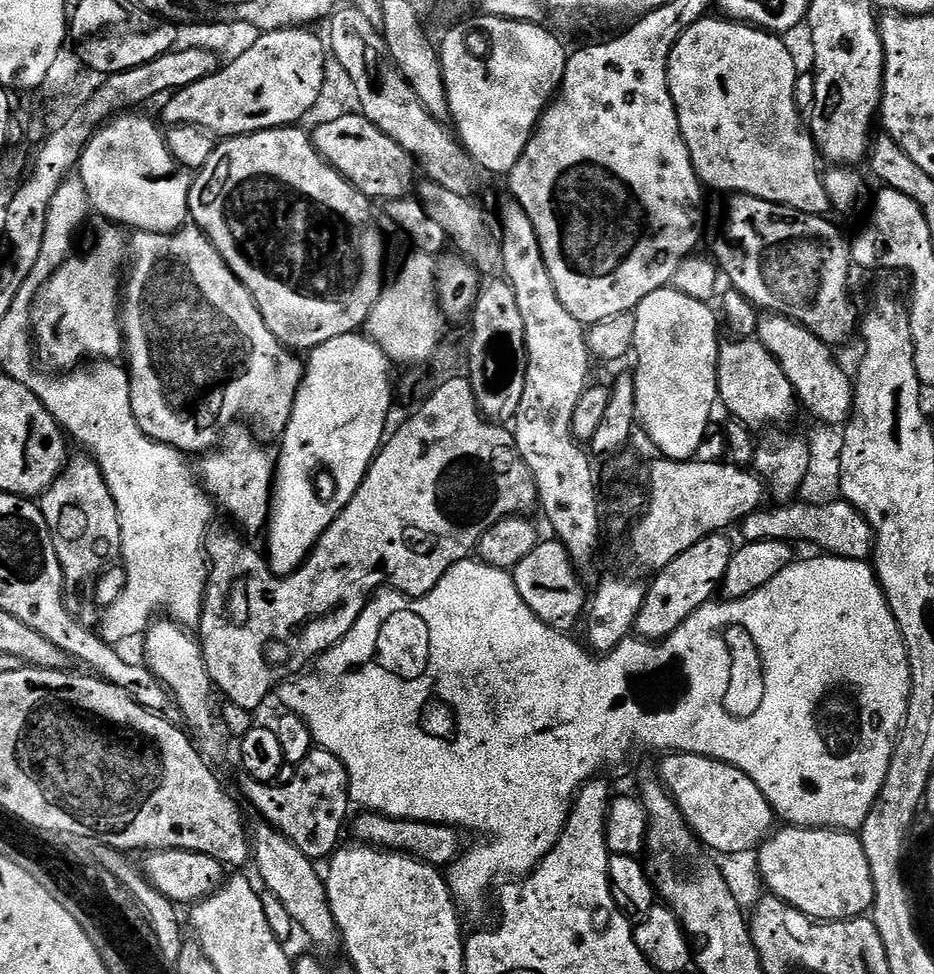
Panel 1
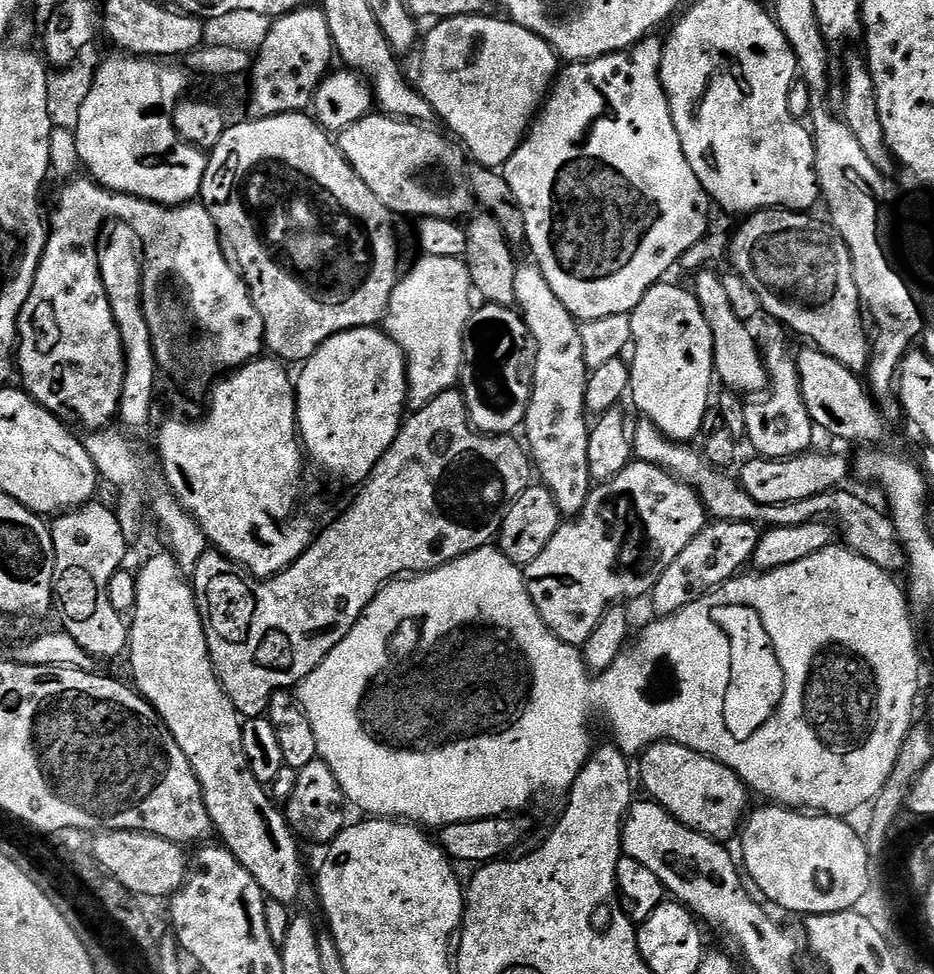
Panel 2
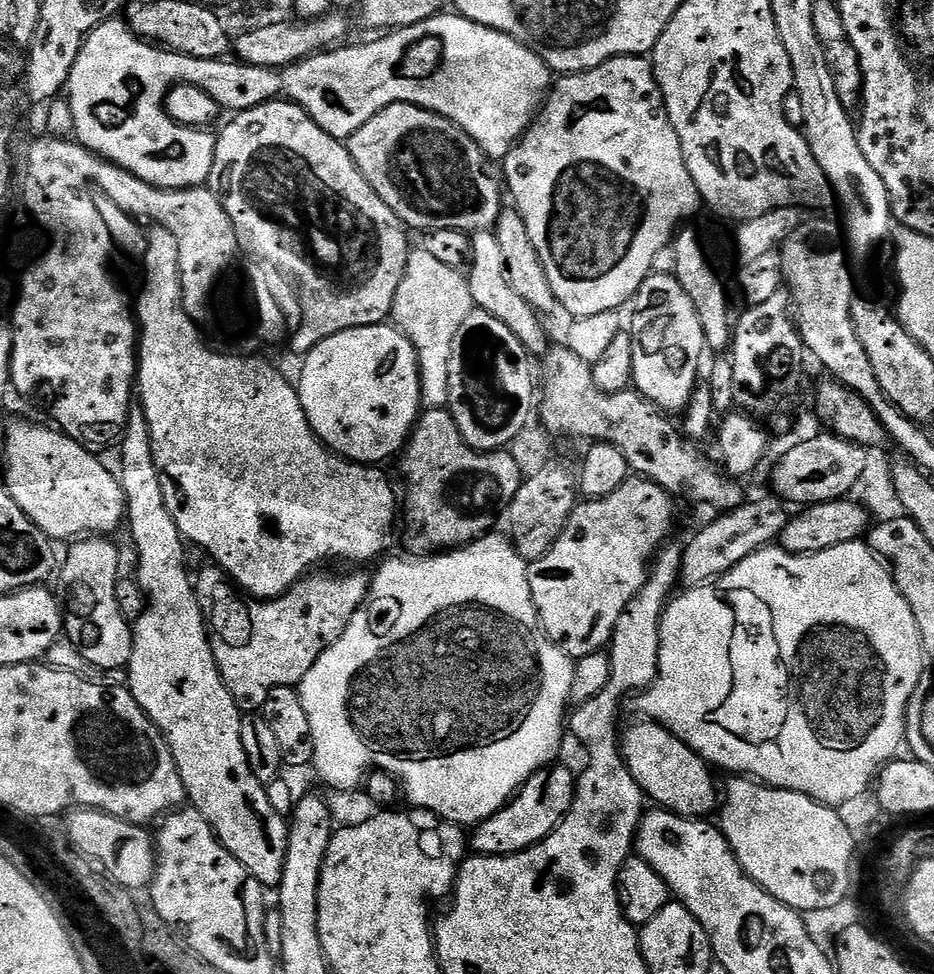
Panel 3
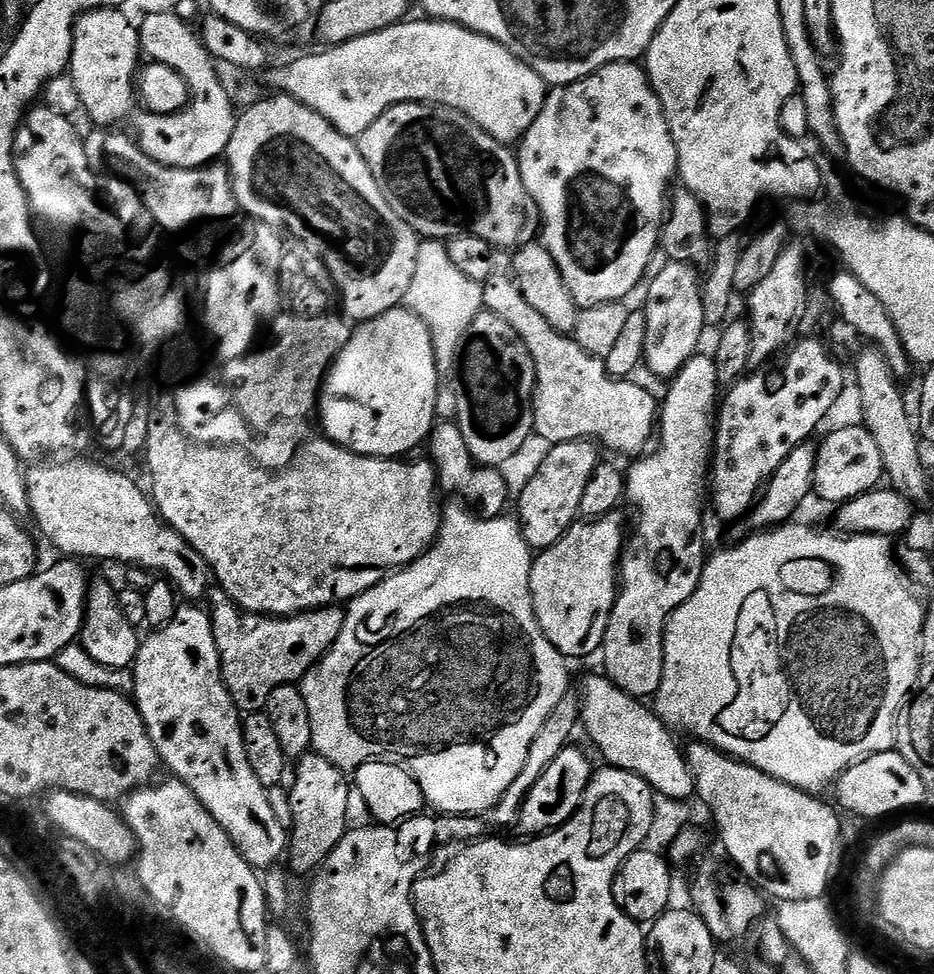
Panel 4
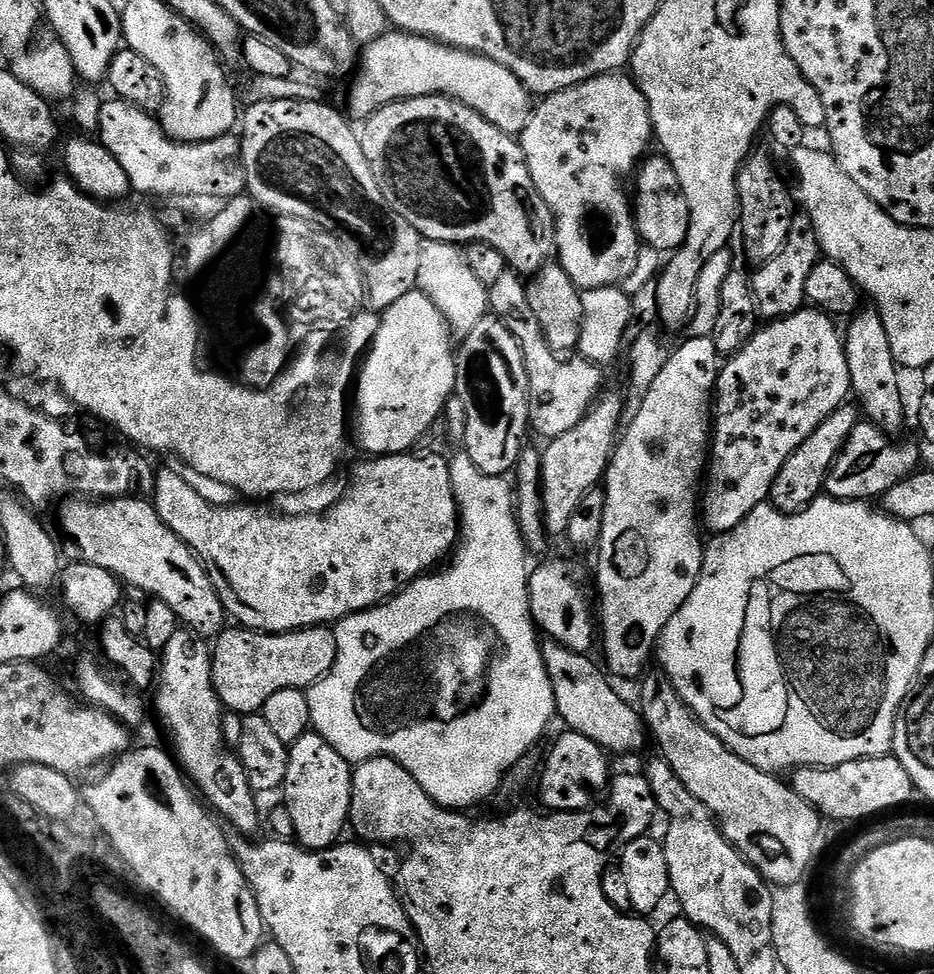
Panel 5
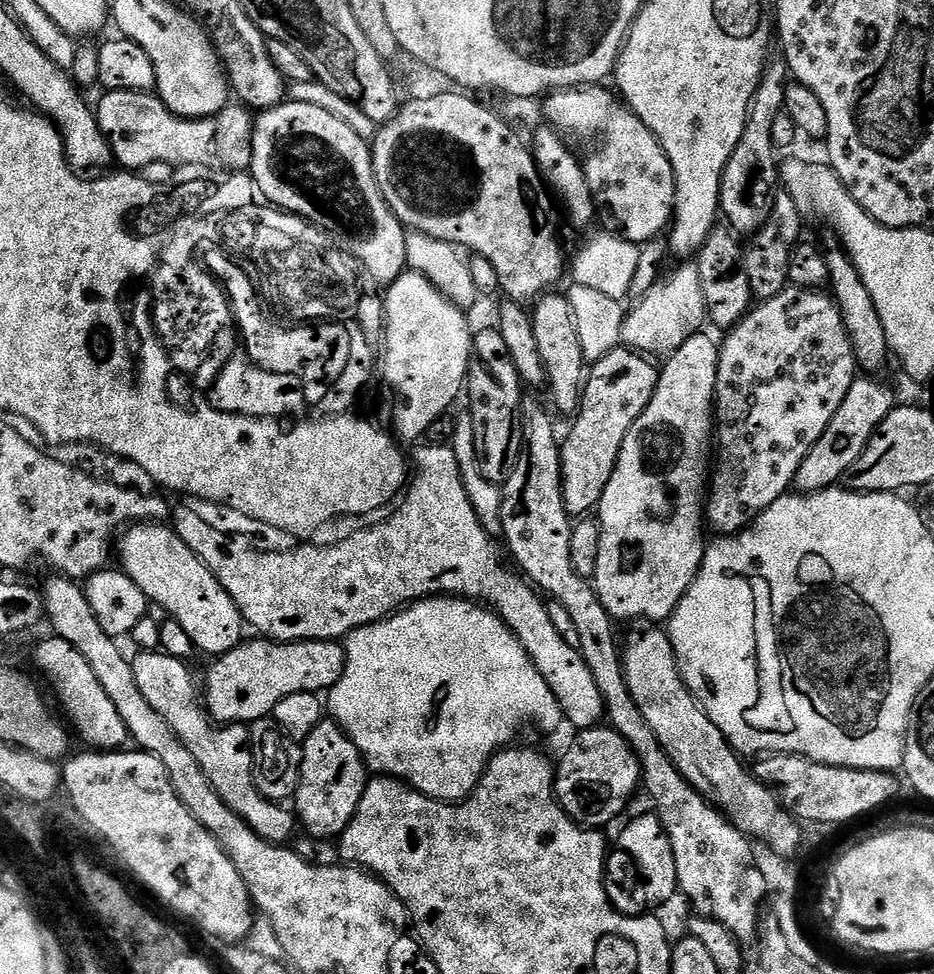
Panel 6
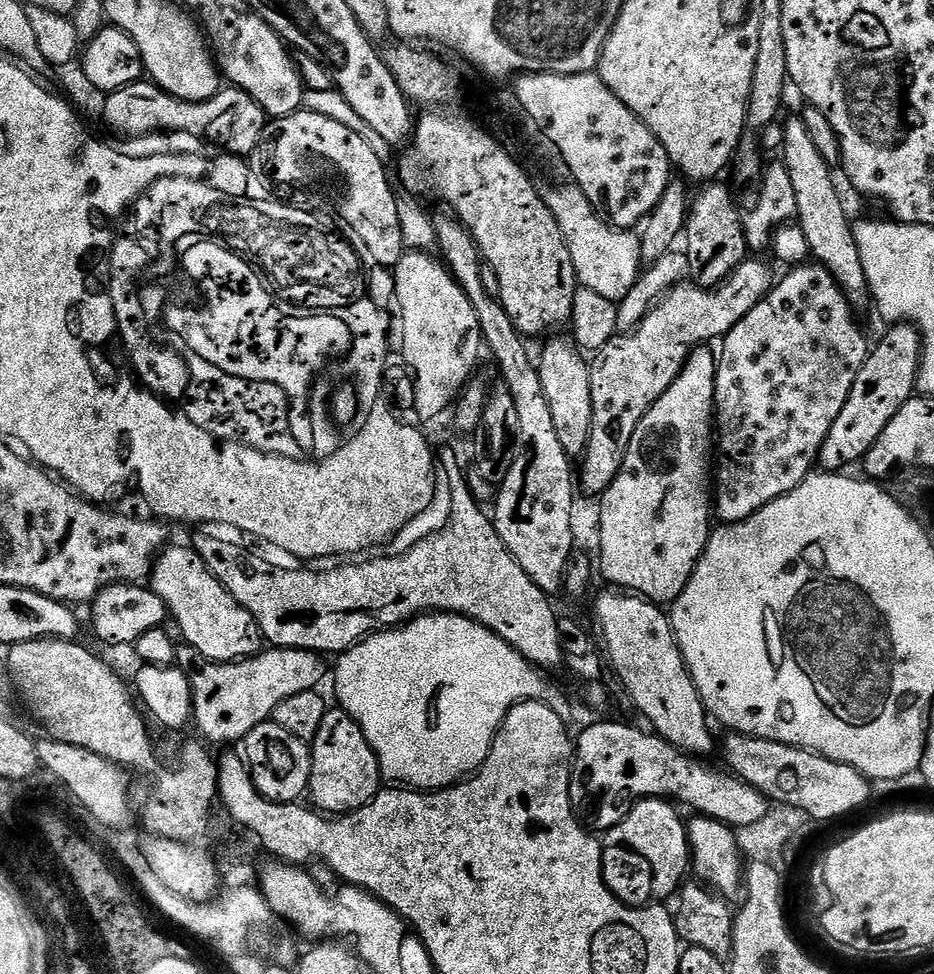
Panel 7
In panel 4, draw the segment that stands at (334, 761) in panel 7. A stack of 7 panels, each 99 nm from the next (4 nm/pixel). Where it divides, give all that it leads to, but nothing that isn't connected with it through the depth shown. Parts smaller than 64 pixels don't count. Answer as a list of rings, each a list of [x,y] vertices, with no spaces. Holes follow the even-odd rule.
[[[309,754],[295,761],[296,777],[290,783],[289,800],[293,808],[293,826],[290,831],[290,839],[286,849],[286,864],[293,868],[298,875],[307,877],[315,873],[323,864],[324,859],[338,846],[338,842],[349,831],[348,824],[348,788],[350,792],[350,780],[339,768],[335,768],[326,758],[315,754]]]

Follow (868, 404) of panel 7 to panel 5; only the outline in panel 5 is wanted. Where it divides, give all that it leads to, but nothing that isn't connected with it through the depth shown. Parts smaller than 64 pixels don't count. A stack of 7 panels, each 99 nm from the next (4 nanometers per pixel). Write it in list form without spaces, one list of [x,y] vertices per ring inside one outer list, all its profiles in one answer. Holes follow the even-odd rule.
[[[841,406],[802,442],[794,454],[782,466],[778,478],[772,487],[771,499],[774,501],[776,508],[780,512],[803,512],[813,500],[817,499],[825,491],[828,482],[828,471],[832,468],[832,463],[838,458],[838,454],[846,446],[854,426],[858,423],[858,412],[855,407]],[[856,412],[857,416],[856,416]]]

